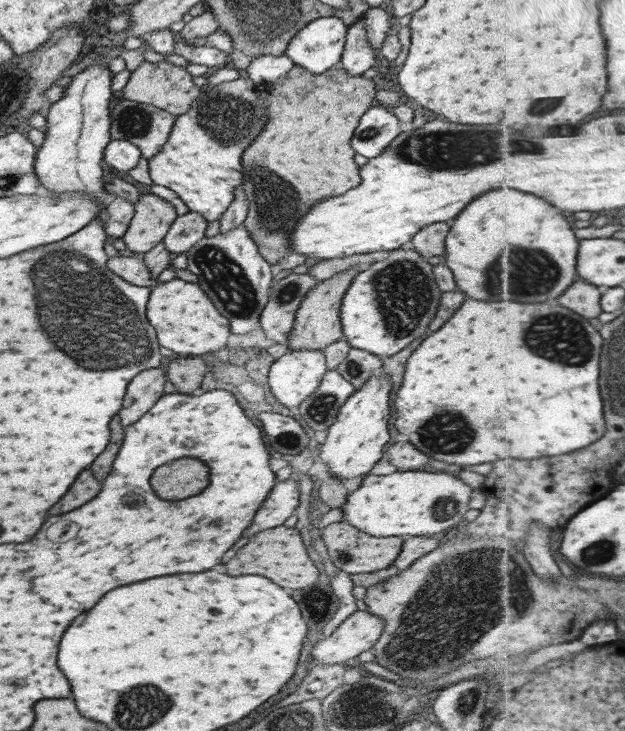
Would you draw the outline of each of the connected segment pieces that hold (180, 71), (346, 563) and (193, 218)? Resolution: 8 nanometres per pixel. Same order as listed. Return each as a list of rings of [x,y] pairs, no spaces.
[[[165,60],[156,63],[141,61],[141,64],[130,72],[119,96],[125,100],[150,104],[173,116],[179,116],[189,110],[191,102],[201,91],[191,78],[192,76],[185,71],[184,67],[175,66]]]
[[[343,522],[341,524],[330,523],[323,528],[322,532],[321,539],[325,542],[325,548],[327,548],[333,566],[350,575],[387,568],[397,558],[397,554],[401,550],[401,538],[373,538],[373,536],[367,538],[363,532],[351,528]]]
[[[188,212],[177,217],[161,241],[167,252],[179,255],[205,237],[206,228],[205,218],[201,218],[197,212]]]

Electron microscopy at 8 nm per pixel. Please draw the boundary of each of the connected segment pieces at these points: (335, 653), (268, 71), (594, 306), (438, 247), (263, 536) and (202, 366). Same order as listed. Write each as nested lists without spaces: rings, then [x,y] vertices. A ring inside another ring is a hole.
[[[356,610],[345,618],[329,635],[319,640],[311,649],[311,658],[316,664],[343,664],[346,660],[355,659],[365,650],[369,650],[377,642],[383,630],[384,622],[369,611]]]
[[[283,55],[256,56],[241,70],[245,78],[256,84],[272,83],[278,80],[293,66],[292,60]]]
[[[580,278],[568,290],[569,292],[565,292],[565,296],[561,296],[563,306],[567,306],[577,314],[589,319],[603,314],[601,301],[605,289]]]
[[[451,222],[427,224],[412,236],[411,246],[422,258],[444,255],[444,238]]]
[[[284,525],[257,532],[253,538],[249,538],[249,542],[245,546],[241,546],[235,552],[235,556],[225,564],[225,568],[227,568],[225,572],[229,576],[253,572],[253,574],[259,574],[259,576],[273,580],[281,588],[291,588],[291,590],[311,586],[319,574],[317,568],[313,566],[313,562],[309,560],[305,546],[303,546],[295,527],[287,528]]]
[[[178,355],[171,361],[164,362],[166,380],[176,389],[177,393],[190,394],[199,387],[207,370],[205,361],[200,357]]]

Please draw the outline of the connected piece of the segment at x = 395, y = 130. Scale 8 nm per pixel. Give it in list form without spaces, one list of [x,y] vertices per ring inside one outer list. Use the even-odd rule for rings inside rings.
[[[369,106],[351,136],[351,148],[367,159],[377,156],[401,132],[398,124],[398,118],[389,110]]]

